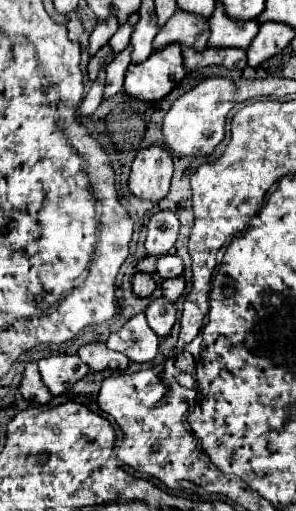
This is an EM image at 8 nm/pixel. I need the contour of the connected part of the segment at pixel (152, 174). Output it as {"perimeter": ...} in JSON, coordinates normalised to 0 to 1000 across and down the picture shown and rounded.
{"perimeter":[[[507,286],[473,294],[446,317],[432,372],[473,391],[534,395],[561,387],[581,348],[581,309],[561,290]]]}

